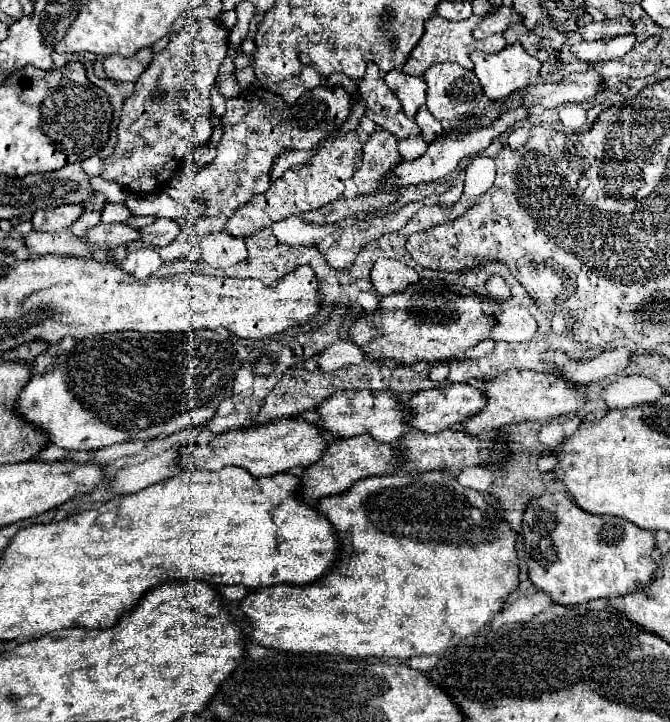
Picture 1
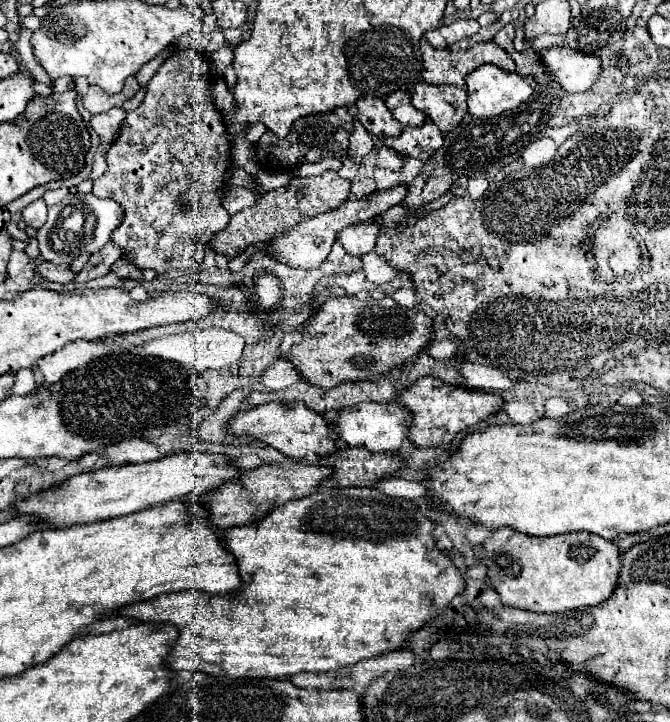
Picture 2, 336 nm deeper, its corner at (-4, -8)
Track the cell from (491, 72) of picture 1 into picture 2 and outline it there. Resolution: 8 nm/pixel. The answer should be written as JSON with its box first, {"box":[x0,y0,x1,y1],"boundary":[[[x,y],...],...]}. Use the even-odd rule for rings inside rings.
{"box":[466,64,536,118],"boundary":[[[484,64],[466,76],[468,112],[476,118],[490,118],[506,110],[514,110],[532,96],[534,86],[536,86],[534,76],[520,76],[516,72],[504,72],[496,64]]]}

